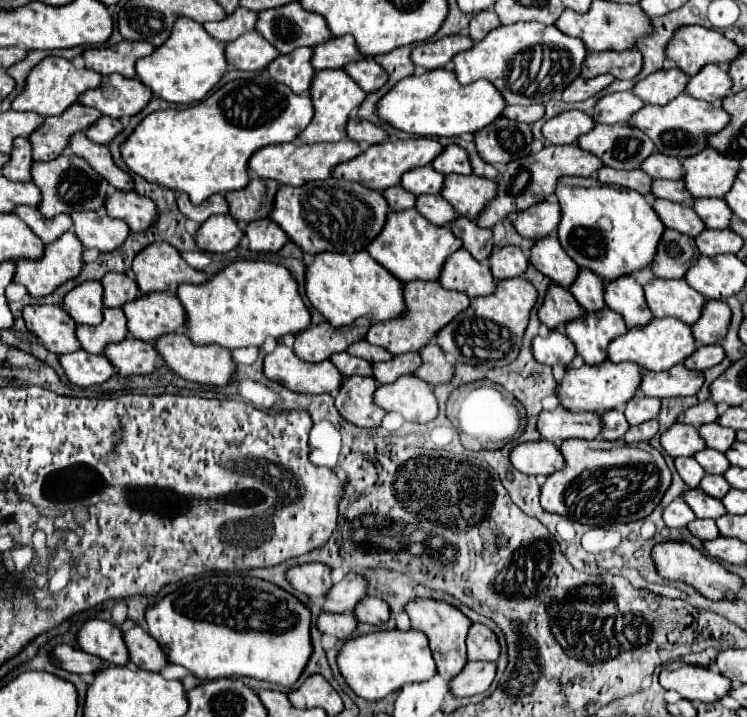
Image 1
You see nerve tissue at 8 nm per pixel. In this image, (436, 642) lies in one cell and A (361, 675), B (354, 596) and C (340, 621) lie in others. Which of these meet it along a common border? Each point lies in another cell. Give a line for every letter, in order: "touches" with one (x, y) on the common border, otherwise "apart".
A: touches (429, 647)
B: apart
C: apart

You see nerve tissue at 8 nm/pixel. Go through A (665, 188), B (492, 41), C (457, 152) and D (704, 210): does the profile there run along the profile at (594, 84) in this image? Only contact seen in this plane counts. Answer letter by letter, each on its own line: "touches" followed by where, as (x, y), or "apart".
A: apart
B: touches (568, 85)
C: apart
D: apart

